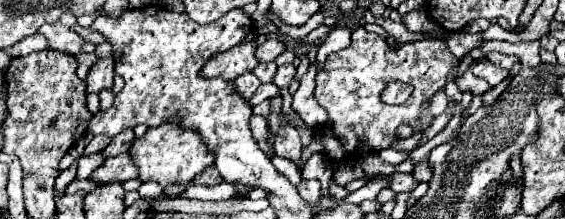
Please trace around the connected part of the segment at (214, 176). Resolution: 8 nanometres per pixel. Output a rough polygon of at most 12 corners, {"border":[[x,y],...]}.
{"border":[[206,168],[194,184],[214,186],[222,182],[216,168]]}

